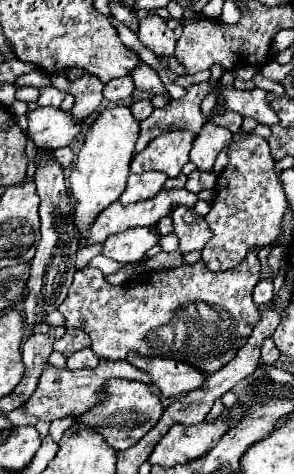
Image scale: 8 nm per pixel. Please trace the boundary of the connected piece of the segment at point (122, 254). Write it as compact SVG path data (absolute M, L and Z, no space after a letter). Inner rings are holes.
M137 226L107 238L107 242L103 244L103 254L117 262L137 262L145 256L149 248L159 242L159 238L161 236L151 228Z

